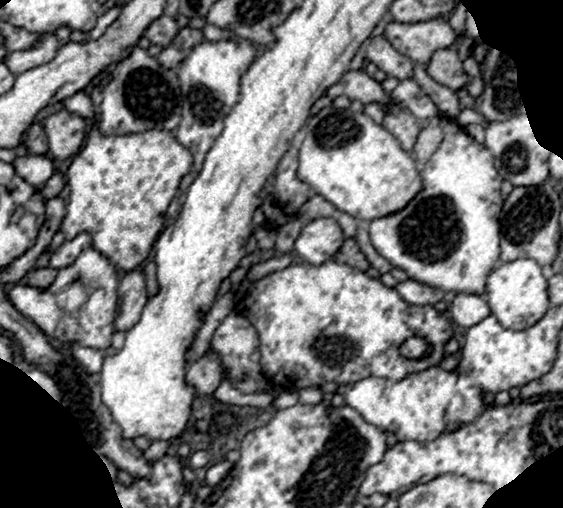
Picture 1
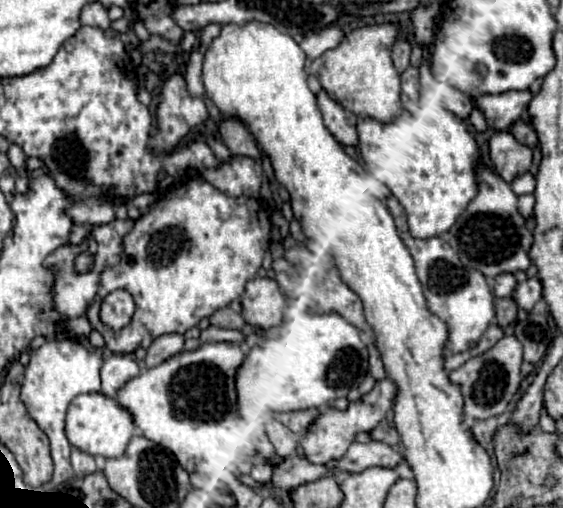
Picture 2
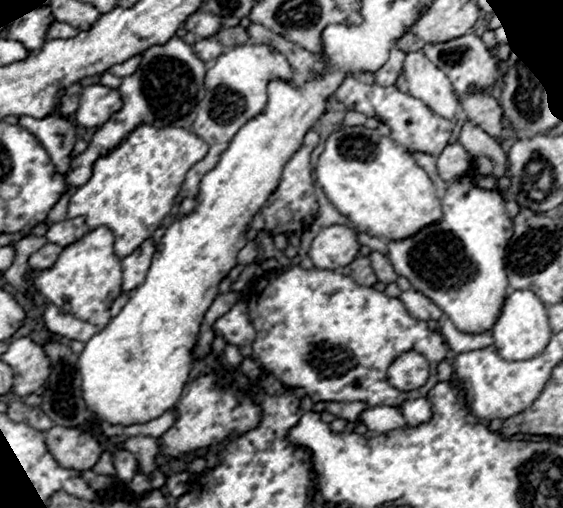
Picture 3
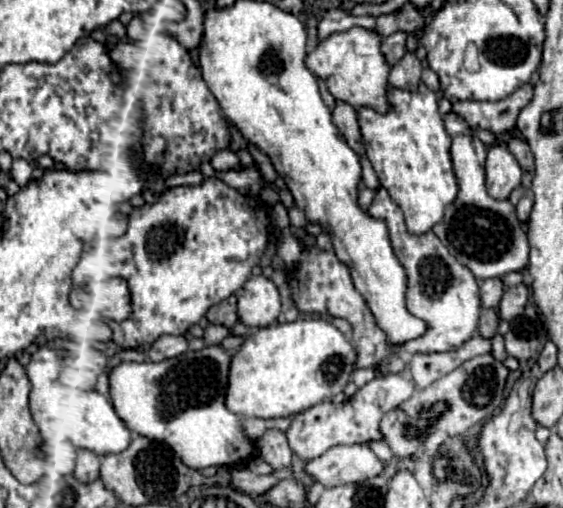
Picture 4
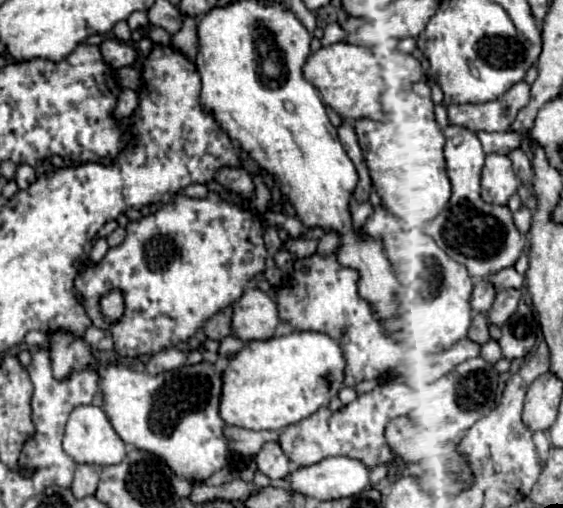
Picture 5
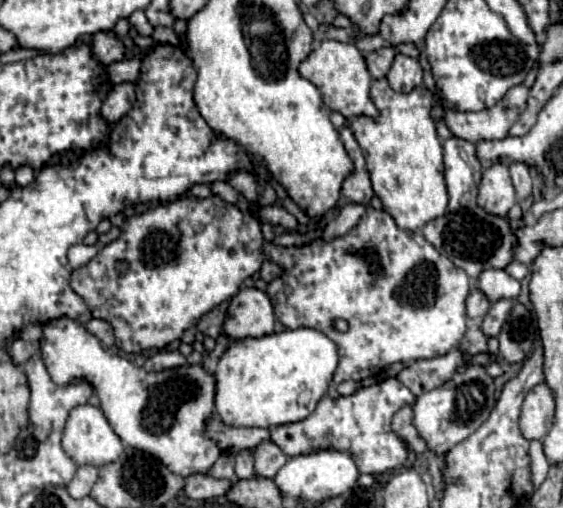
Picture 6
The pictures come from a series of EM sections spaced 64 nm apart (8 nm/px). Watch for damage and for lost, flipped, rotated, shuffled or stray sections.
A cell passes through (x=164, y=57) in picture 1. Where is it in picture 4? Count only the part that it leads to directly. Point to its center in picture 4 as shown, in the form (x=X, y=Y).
(x=491, y=292)

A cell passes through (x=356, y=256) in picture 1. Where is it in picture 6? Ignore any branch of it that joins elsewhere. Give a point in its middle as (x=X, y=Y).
(x=212, y=325)

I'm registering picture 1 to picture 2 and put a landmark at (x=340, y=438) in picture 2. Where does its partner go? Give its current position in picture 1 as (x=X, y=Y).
(x=397, y=94)

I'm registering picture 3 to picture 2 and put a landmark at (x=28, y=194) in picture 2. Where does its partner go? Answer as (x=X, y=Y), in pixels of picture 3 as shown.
(x=352, y=503)

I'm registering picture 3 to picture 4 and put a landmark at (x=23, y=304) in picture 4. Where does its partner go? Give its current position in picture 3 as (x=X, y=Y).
(x=450, y=454)

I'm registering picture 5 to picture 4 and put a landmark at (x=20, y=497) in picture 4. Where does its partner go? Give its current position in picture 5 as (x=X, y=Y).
(x=21, y=496)

